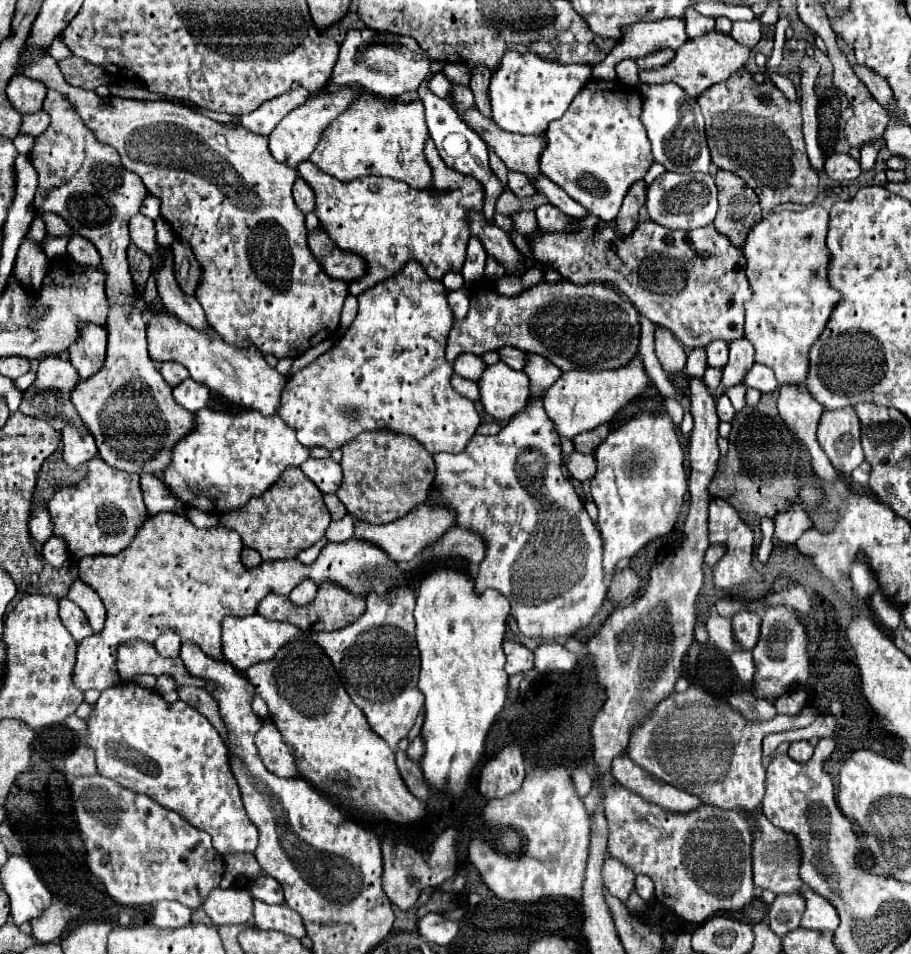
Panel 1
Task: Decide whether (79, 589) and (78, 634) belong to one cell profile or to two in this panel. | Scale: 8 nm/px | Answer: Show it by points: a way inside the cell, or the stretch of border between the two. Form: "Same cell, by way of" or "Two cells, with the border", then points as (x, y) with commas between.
Two cells, with the border (67, 597), (83, 610), (94, 633)

